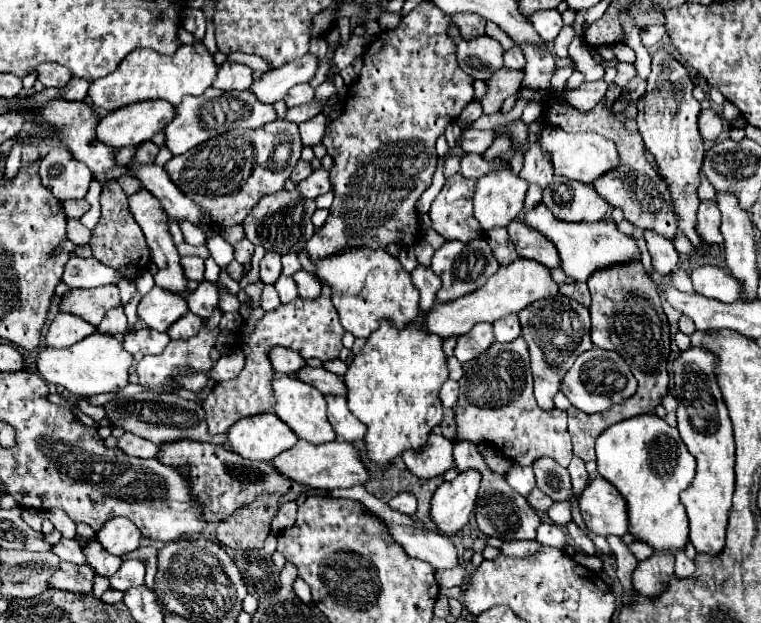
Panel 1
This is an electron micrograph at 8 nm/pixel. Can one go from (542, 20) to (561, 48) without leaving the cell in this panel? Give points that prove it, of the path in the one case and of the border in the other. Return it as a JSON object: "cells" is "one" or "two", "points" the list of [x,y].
{"cells":"two","points":[[551,46],[553,44],[553,41],[556,40],[558,33],[560,33],[560,31],[563,29],[563,26]]}

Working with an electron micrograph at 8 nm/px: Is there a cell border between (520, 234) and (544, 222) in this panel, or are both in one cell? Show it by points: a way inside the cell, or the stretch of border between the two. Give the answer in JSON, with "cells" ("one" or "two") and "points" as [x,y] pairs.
{"cells":"two","points":[[523,220],[526,225],[529,225],[529,228],[537,229],[544,237],[554,242],[555,248],[559,253],[559,260],[561,260],[561,268]]}

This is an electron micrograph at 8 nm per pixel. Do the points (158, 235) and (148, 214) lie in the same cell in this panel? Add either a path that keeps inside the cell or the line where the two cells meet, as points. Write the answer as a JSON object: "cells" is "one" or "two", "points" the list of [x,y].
{"cells":"one","points":[[151,225]]}

